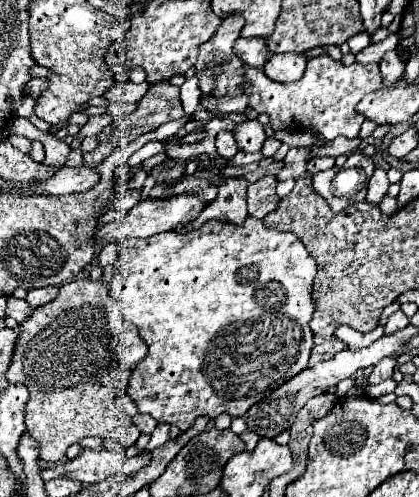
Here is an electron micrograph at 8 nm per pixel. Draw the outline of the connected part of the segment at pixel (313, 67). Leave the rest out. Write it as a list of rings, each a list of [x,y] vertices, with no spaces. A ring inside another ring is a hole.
[[[328,53],[310,57],[306,63],[304,77],[294,83],[270,81],[260,69],[248,65],[244,65],[244,79],[246,81],[242,83],[242,91],[248,95],[250,107],[256,113],[266,113],[270,117],[270,125],[274,131],[312,129],[322,137],[326,137],[326,141],[332,141],[338,135],[350,139],[358,137],[364,117],[356,111],[356,103],[366,93],[376,91],[384,85],[378,63],[342,65],[340,61],[334,61]]]

